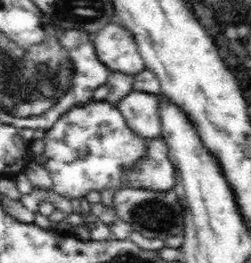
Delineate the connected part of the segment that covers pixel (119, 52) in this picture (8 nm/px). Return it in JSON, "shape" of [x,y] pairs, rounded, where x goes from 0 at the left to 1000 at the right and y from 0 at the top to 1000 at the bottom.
{"shape":[[[462,80],[367,129],[390,221],[430,247],[442,274],[534,289],[578,262],[578,236],[550,194],[526,118]]]}

